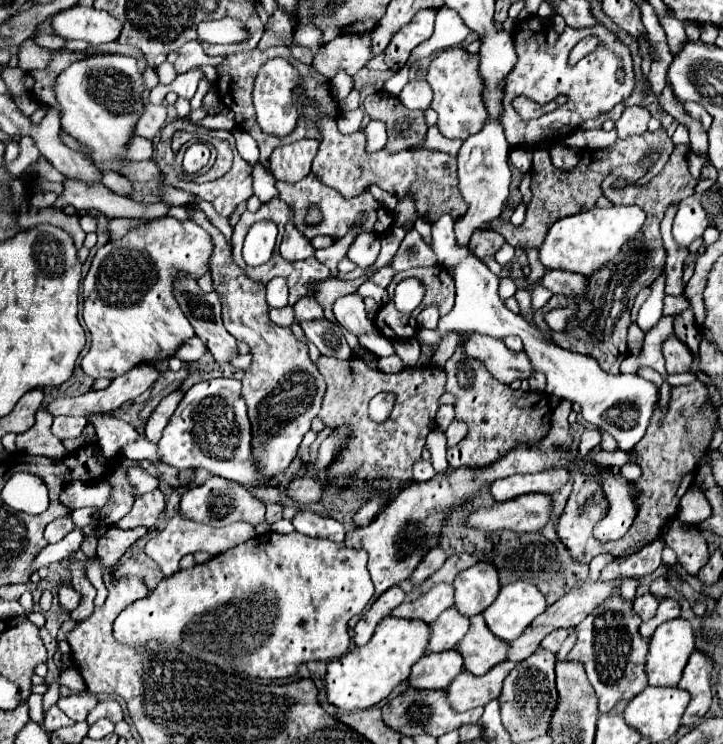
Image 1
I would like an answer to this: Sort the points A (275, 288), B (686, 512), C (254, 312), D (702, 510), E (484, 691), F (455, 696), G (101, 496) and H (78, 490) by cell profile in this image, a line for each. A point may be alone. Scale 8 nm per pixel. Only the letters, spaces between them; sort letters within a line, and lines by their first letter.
A
B D
C
E F
G H

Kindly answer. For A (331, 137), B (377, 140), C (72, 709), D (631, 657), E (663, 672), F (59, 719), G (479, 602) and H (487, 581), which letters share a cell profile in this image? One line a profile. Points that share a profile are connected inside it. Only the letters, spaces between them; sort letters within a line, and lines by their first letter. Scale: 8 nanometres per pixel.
A
B
C
D
E
F
G H

